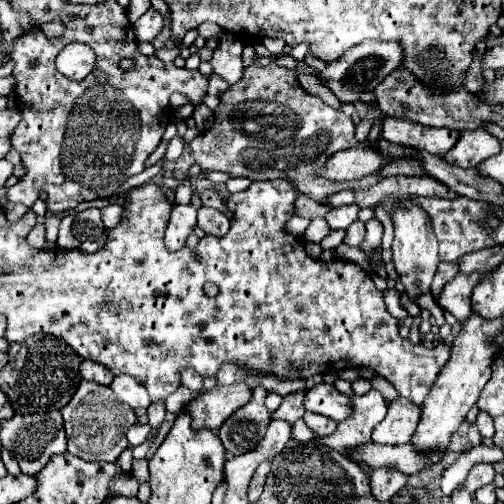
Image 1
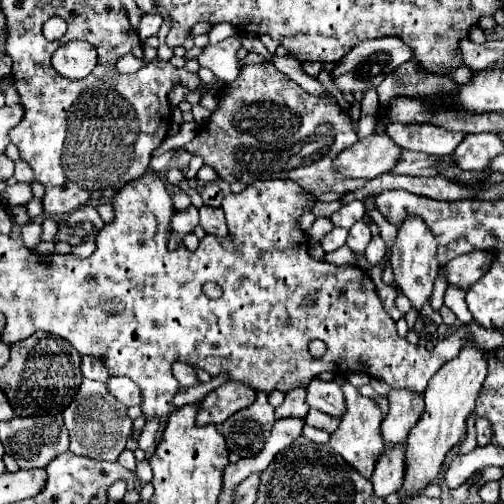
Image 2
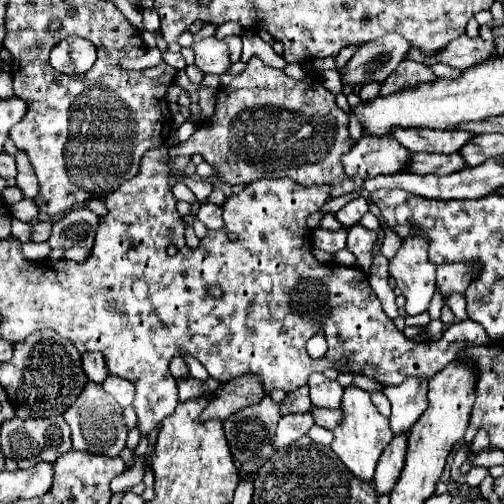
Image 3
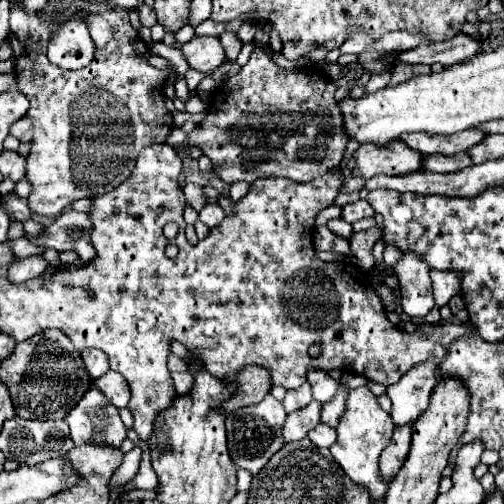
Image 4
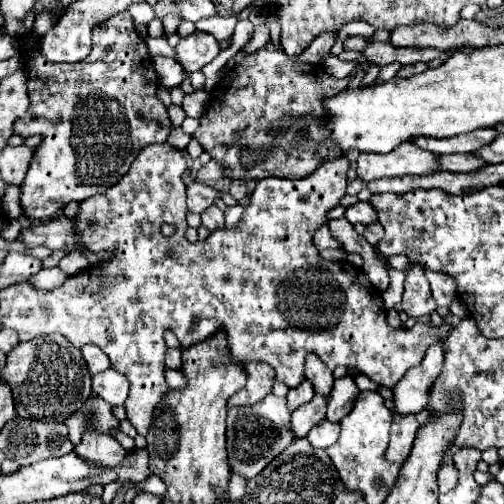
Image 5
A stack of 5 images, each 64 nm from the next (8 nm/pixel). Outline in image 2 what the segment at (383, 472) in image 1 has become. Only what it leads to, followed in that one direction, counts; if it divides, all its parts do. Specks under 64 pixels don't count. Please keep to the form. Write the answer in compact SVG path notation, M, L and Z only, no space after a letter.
M404 444L388 446L388 452L376 462L374 474L370 478L374 492L378 498L386 498L388 494L400 492L404 484Z

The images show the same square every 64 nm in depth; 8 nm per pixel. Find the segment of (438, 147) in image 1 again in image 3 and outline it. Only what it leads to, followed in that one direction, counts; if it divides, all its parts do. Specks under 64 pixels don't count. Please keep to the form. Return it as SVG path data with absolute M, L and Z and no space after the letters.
M394 128L392 136L410 152L458 152L470 138L470 132L432 132L430 128Z

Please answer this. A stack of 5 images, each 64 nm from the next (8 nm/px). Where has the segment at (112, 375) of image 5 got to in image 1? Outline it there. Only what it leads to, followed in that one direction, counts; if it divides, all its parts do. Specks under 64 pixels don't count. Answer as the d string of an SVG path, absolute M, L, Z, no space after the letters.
M116 376L112 386L110 386L118 398L126 404L130 404L132 408L148 408L152 404L146 388L142 384L138 384L138 380L132 380L132 376Z

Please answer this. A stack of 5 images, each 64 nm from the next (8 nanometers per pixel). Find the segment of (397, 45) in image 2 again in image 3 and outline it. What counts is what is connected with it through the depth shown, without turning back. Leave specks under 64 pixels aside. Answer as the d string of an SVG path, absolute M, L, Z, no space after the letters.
M384 34L358 46L340 74L342 84L362 86L368 82L384 82L388 74L404 60L404 52L408 48L410 44L400 34Z

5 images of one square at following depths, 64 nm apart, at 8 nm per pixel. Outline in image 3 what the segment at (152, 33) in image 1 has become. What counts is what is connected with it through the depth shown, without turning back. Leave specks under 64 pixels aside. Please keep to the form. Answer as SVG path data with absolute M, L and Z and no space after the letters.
M154 8L144 10L144 30L148 30L148 32L158 32L160 30L160 16Z

